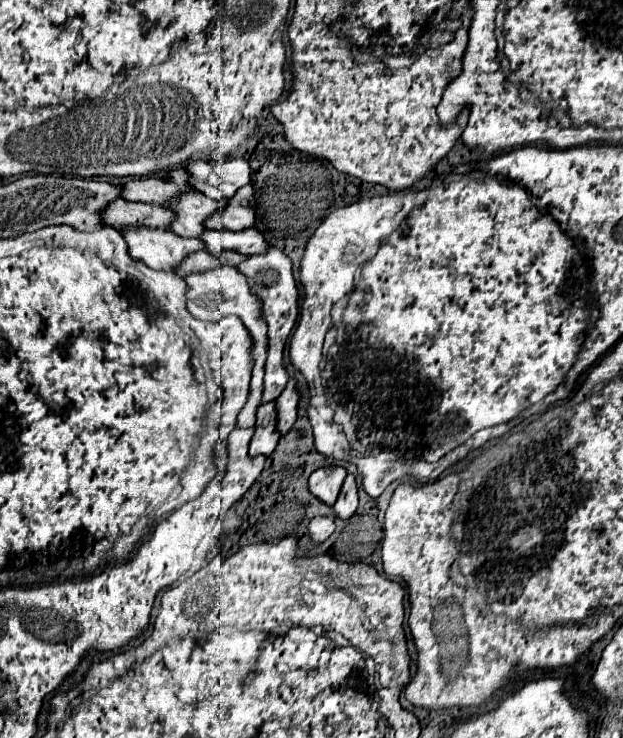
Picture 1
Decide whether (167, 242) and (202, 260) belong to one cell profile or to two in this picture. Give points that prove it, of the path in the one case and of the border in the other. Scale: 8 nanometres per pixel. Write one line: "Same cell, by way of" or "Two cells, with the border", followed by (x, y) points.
Two cells, with the border (172, 271), (172, 269), (175, 268), (175, 266), (179, 264), (181, 260), (183, 260), (183, 256), (189, 255), (191, 252), (194, 251), (205, 250)

